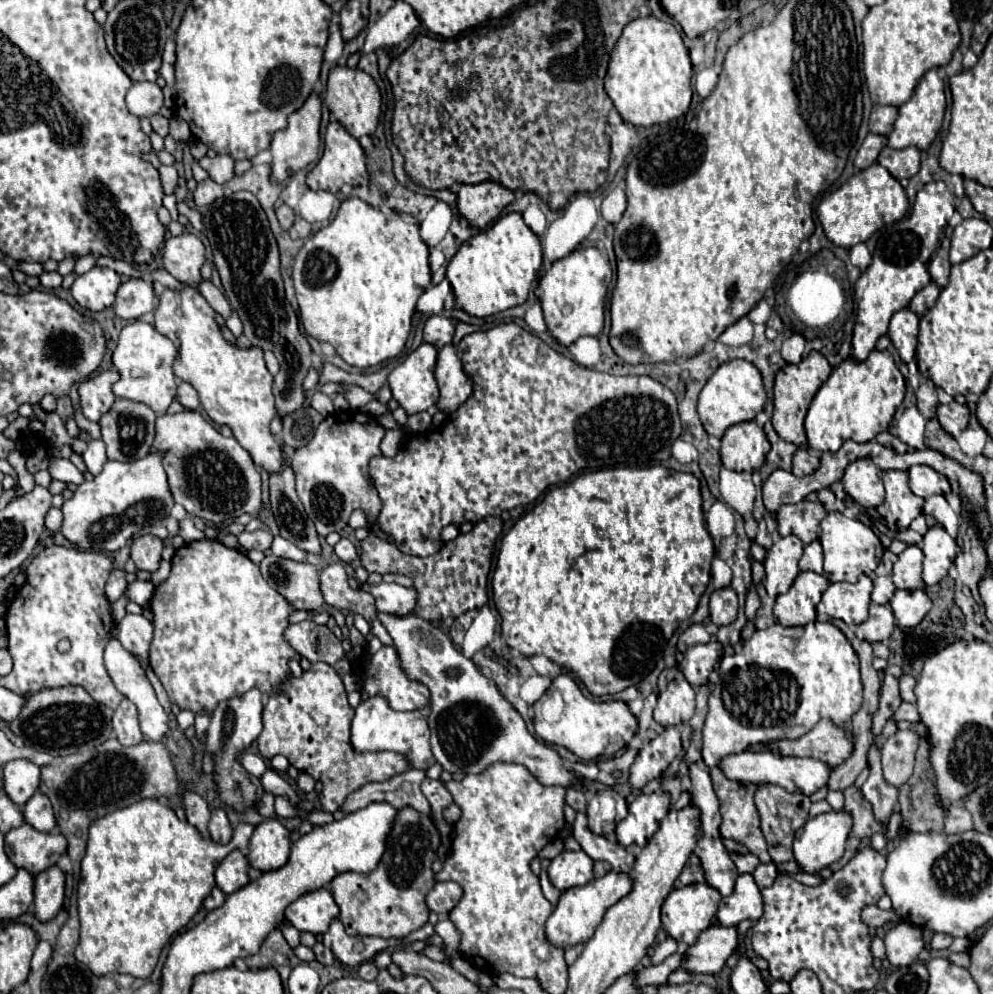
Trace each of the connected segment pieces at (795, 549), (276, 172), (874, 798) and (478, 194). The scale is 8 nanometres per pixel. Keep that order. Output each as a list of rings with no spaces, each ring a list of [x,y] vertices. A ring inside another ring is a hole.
[[[795,535],[781,537],[773,543],[771,549],[767,549],[765,557],[765,589],[771,599],[775,599],[781,593],[787,593],[793,585],[797,573],[799,573],[799,559],[803,555],[803,541]]]
[[[311,93],[311,97],[307,97],[303,107],[297,109],[295,113],[291,113],[289,125],[273,135],[273,141],[271,141],[271,153],[273,153],[273,163],[271,163],[273,175],[271,177],[273,177],[273,181],[287,183],[287,179],[293,173],[297,173],[297,169],[303,169],[311,161],[317,159],[319,145],[321,145],[319,123],[321,123],[321,97],[317,93]]]
[[[873,745],[871,751],[869,751],[869,779],[863,783],[861,787],[861,793],[863,797],[871,803],[873,807],[873,815],[875,819],[881,823],[883,827],[883,835],[887,833],[887,823],[889,823],[889,817],[895,809],[895,803],[897,803],[897,787],[889,785],[885,779],[883,779],[883,771],[881,771],[881,763],[879,763],[879,751],[877,747]]]
[[[485,181],[479,185],[461,185],[457,191],[457,211],[469,227],[485,229],[515,199],[515,193],[501,183]]]

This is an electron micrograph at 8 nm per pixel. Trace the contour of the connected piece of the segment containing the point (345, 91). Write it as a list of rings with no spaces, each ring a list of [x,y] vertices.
[[[333,67],[329,73],[327,81],[327,97],[325,105],[329,111],[335,115],[335,119],[355,137],[359,139],[361,135],[371,135],[379,123],[379,113],[381,113],[381,93],[371,75],[367,75],[361,69],[349,69],[349,67]]]

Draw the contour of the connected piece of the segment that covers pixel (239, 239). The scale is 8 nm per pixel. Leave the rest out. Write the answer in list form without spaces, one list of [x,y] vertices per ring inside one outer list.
[[[239,191],[233,193],[233,199],[221,197],[213,201],[203,213],[203,225],[211,243],[215,267],[221,275],[225,297],[231,309],[239,315],[245,327],[245,337],[251,345],[263,351],[273,351],[281,365],[281,373],[275,375],[273,393],[277,413],[285,417],[297,411],[305,401],[301,383],[311,367],[311,347],[299,333],[297,315],[285,299],[283,279],[279,273],[279,249],[269,229],[267,215],[253,193]]]

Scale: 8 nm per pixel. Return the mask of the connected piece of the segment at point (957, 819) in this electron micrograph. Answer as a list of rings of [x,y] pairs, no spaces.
[[[963,805],[951,807],[945,817],[945,833],[965,833],[971,829],[973,829],[971,813],[967,813],[967,809],[963,809]]]

